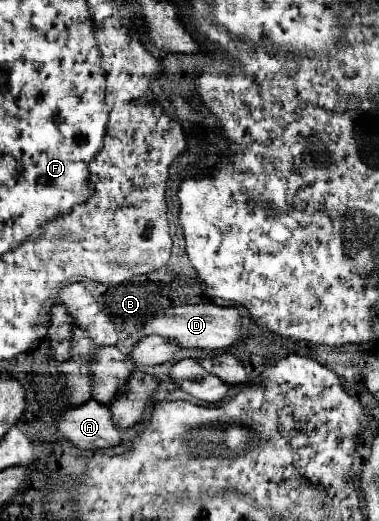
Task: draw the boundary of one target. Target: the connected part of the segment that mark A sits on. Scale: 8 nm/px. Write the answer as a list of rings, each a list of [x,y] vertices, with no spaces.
[[[89,400],[83,406],[77,406],[77,408],[69,408],[61,416],[55,416],[55,426],[65,440],[69,440],[73,446],[83,448],[83,450],[111,448],[111,446],[121,444],[121,432],[123,430],[117,424],[113,424],[111,412],[107,410],[107,406],[103,406],[95,400]]]

